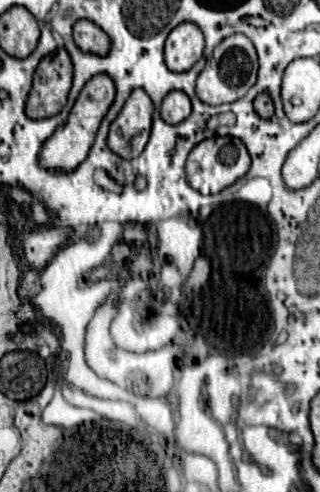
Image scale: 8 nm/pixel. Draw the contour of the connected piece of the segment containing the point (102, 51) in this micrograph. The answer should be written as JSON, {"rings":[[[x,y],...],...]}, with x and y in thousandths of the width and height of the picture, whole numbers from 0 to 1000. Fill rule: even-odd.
{"rings":[[[281,41],[231,49],[231,85],[256,106],[331,114],[344,106],[344,73]]]}

